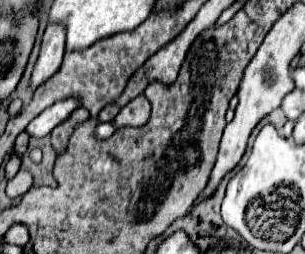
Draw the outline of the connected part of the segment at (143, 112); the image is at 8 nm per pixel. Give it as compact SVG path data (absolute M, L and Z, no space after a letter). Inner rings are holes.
M134 98L116 116L116 126L144 126L150 118L150 102L146 98Z

